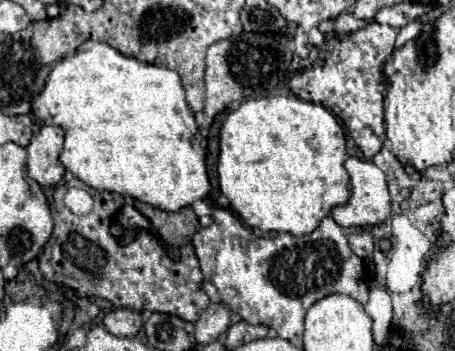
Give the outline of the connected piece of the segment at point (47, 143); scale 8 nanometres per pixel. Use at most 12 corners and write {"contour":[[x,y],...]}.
{"contour":[[44,124],[28,150],[28,176],[40,186],[64,178],[60,126]]}

